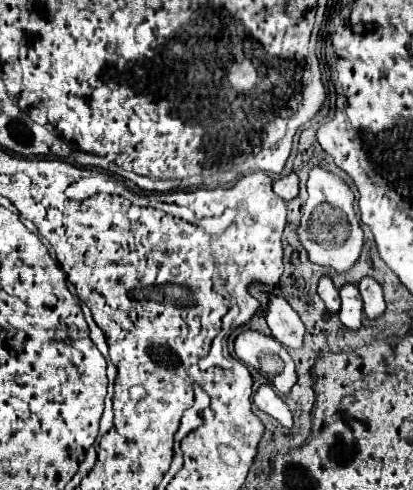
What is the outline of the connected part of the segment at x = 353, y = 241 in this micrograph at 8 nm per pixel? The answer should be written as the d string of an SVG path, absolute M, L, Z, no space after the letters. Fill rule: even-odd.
M314 167L308 177L308 195L310 197L304 205L304 217L298 225L298 237L300 237L300 243L304 245L304 249L308 251L308 259L320 267L330 267L336 273L350 271L356 265L356 261L362 253L362 245L364 245L364 231L354 213L354 195L352 195L350 187L338 175L324 171L320 167ZM336 211L340 211L346 217L350 227L334 225L334 223L338 223Z

